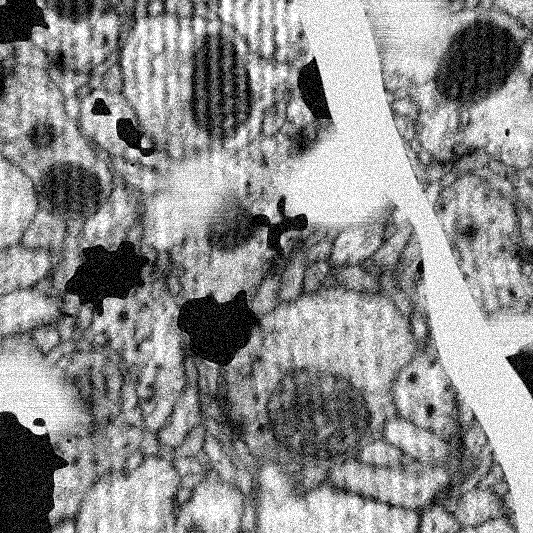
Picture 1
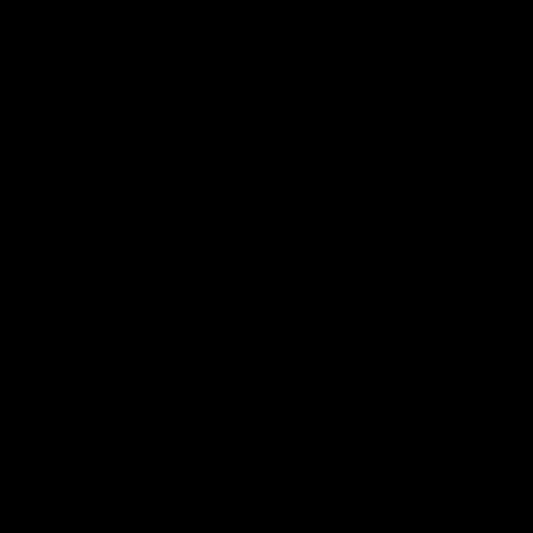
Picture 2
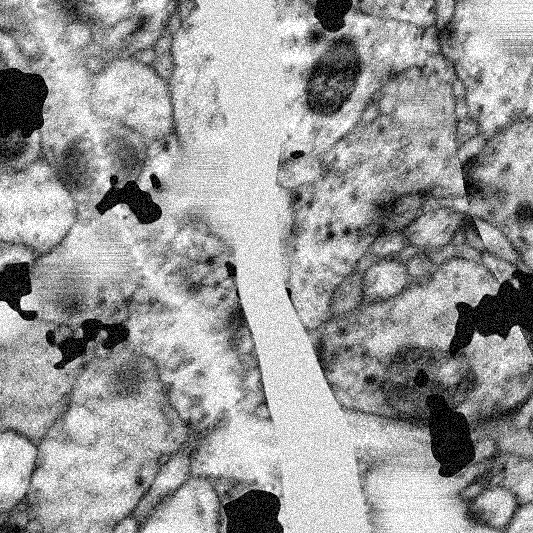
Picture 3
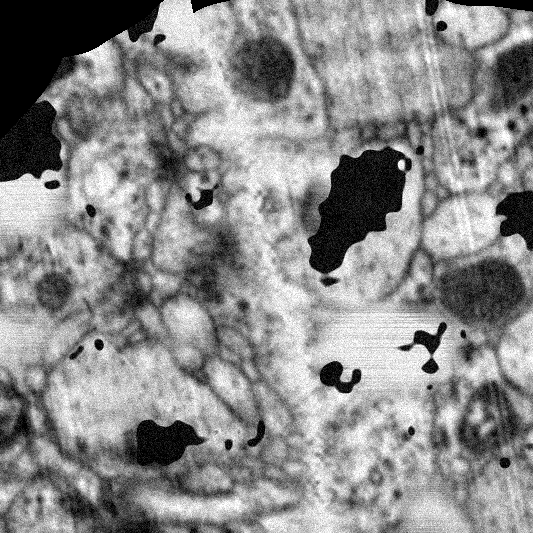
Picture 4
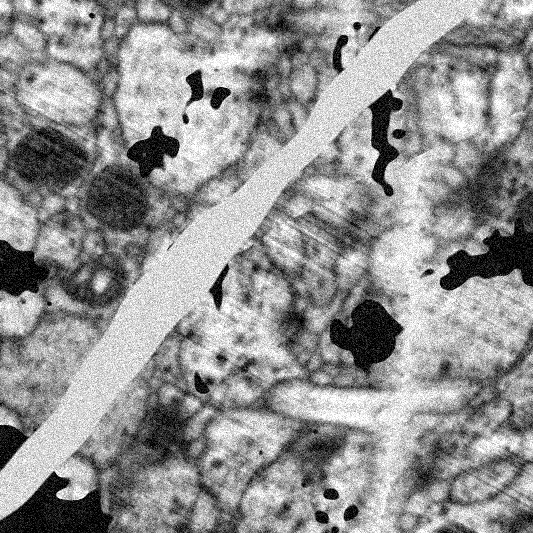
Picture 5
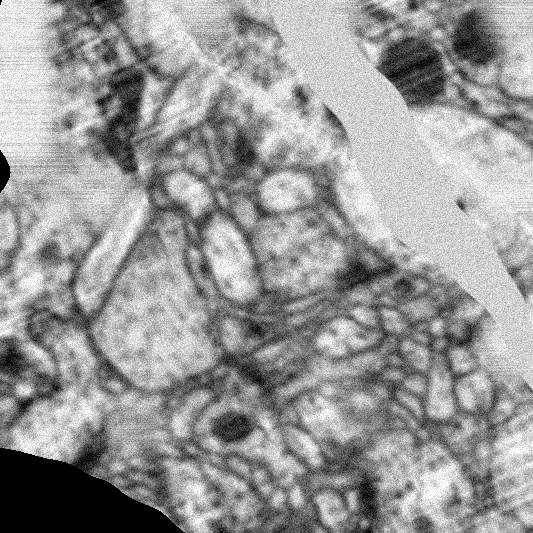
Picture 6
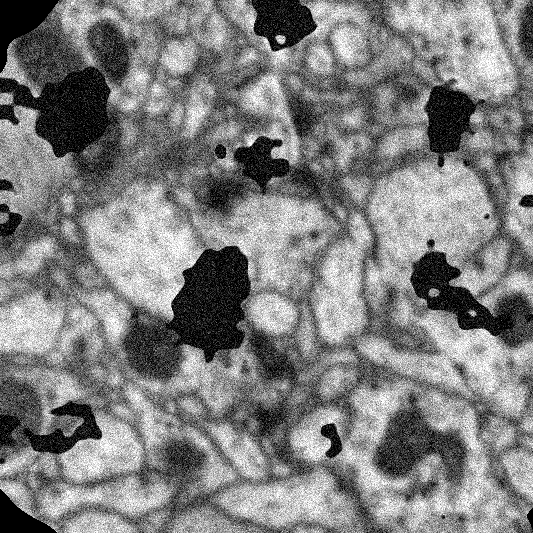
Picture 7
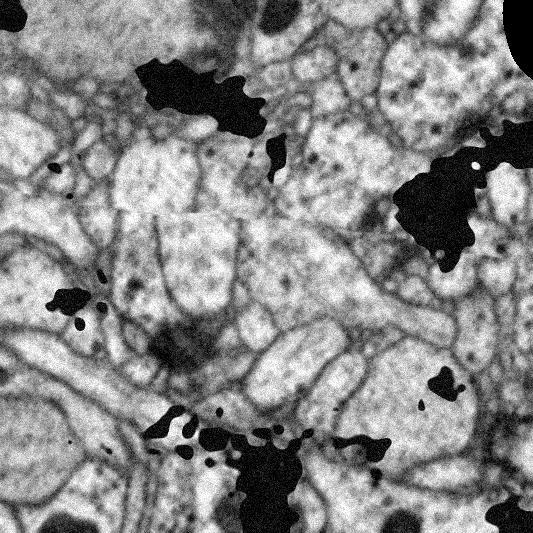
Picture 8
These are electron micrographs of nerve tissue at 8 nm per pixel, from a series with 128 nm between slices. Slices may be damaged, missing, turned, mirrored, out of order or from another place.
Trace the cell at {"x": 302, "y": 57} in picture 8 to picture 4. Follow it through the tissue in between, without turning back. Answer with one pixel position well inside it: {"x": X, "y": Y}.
{"x": 196, "y": 93}

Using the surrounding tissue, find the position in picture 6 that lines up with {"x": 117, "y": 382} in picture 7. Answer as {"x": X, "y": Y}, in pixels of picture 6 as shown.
{"x": 434, "y": 29}

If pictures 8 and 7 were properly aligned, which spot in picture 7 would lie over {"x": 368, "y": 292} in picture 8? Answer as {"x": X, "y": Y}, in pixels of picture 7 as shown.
{"x": 323, "y": 171}

